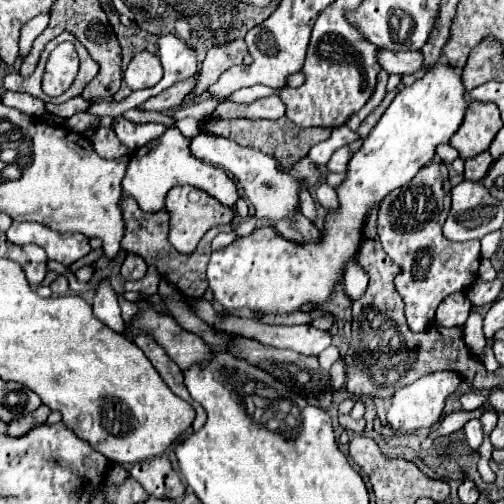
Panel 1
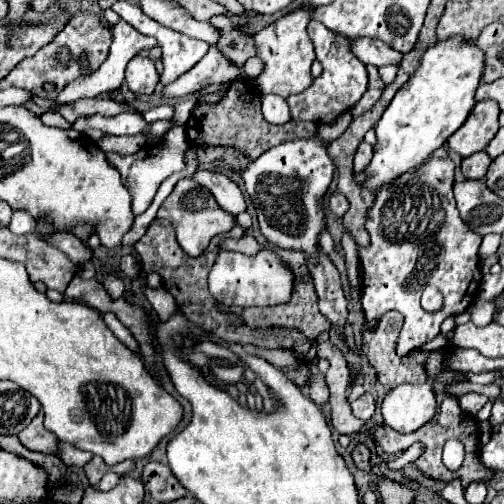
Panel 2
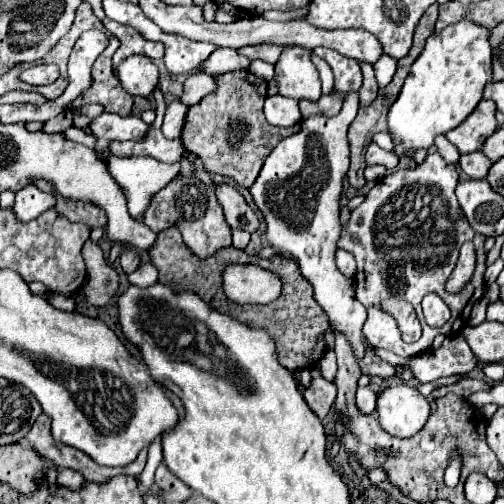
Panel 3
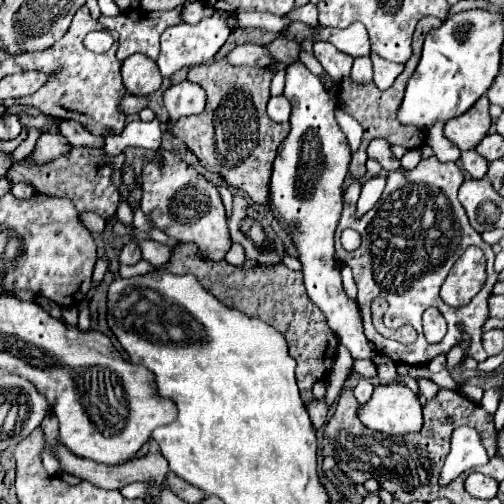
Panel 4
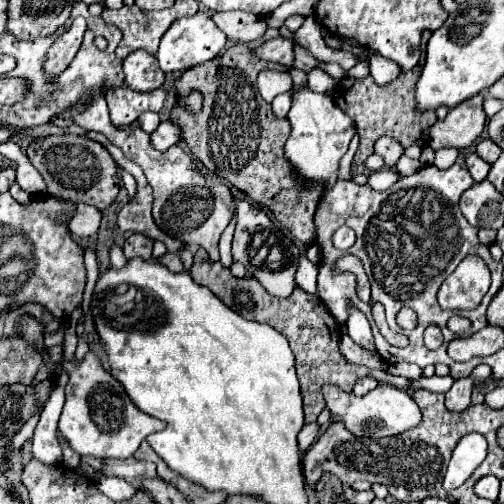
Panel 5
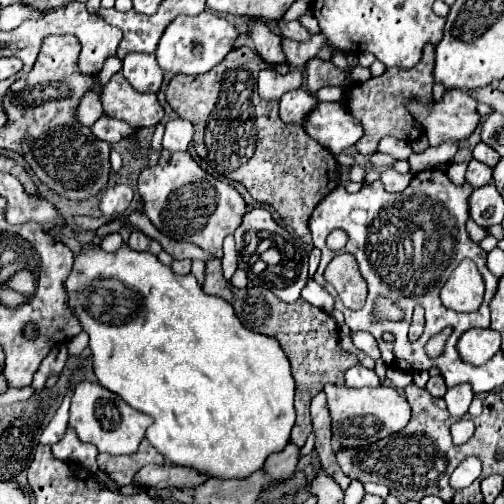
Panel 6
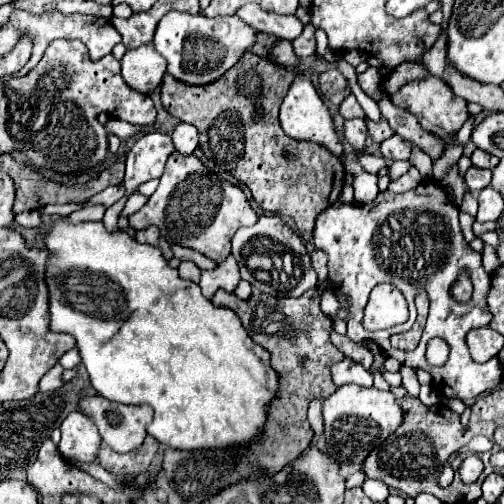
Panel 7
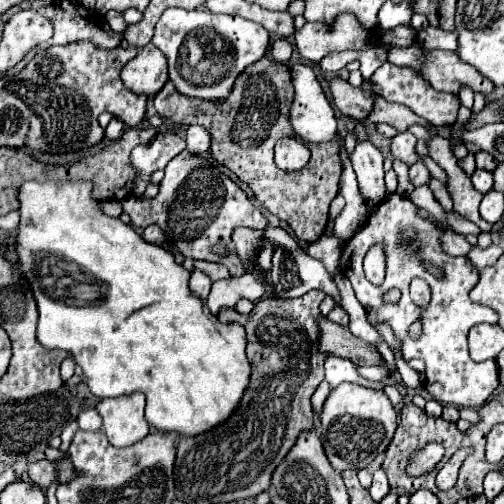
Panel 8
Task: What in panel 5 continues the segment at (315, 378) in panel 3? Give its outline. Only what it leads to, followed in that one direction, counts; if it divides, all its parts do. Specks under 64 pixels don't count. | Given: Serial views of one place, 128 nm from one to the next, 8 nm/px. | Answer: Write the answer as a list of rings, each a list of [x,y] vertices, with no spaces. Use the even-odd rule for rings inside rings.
[[[318,422],[306,424],[306,426],[302,428],[302,432],[300,432],[300,436],[298,436],[298,440],[300,440],[300,450],[302,450],[302,452],[306,452],[306,450],[310,448],[310,444],[316,440],[316,436],[318,436],[318,430],[320,430]]]

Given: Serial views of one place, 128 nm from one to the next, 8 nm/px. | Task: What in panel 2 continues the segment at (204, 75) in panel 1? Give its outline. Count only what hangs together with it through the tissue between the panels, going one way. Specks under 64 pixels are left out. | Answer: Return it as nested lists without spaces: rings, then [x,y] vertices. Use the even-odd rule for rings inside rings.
[[[216,15],[210,19],[210,23],[214,26],[220,27],[221,36],[218,40],[218,50],[228,56],[228,60],[232,64],[236,64],[238,68],[244,66],[244,62],[252,56],[256,56],[256,48],[252,44],[252,38],[240,30],[236,30],[231,25],[229,18],[224,15]]]

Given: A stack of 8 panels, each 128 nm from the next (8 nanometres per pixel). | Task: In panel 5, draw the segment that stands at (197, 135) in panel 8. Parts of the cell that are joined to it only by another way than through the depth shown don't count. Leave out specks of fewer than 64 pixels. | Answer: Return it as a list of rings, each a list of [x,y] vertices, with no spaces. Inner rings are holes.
[[[160,122],[158,128],[150,134],[150,142],[156,150],[168,150],[180,140],[178,134],[180,134],[178,126],[172,126],[172,122]]]

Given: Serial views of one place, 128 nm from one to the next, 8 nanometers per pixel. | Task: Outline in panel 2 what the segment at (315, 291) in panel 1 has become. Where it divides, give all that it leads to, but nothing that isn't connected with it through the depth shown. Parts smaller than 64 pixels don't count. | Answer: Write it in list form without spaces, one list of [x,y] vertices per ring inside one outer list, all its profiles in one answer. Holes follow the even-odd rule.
[[[450,38],[428,48],[414,76],[396,92],[374,128],[378,142],[374,144],[372,160],[364,170],[366,180],[360,186],[370,192],[378,192],[408,170],[418,168],[434,150],[446,144],[476,104],[474,92],[480,84],[482,68],[482,52],[474,46],[474,42],[466,42],[464,38]],[[262,246],[258,254],[246,256],[242,252],[220,252],[208,276],[210,294],[224,306],[276,306],[290,300],[294,290],[292,268],[270,248]]]

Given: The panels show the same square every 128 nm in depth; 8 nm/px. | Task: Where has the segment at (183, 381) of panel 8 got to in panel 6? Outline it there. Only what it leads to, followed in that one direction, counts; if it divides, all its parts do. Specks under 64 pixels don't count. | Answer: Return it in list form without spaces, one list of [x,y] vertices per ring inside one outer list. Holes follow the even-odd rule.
[[[126,244],[116,254],[106,254],[102,248],[90,248],[84,250],[80,256],[76,256],[74,274],[66,280],[66,288],[70,290],[70,304],[82,324],[82,328],[90,334],[90,350],[94,356],[94,372],[98,376],[98,382],[116,392],[122,400],[126,400],[132,408],[148,414],[154,418],[154,424],[150,426],[150,432],[146,432],[148,442],[166,458],[166,462],[194,468],[198,474],[204,474],[208,478],[220,478],[220,480],[244,480],[250,478],[254,472],[264,470],[264,462],[270,454],[282,452],[284,446],[290,440],[290,430],[296,420],[294,410],[294,376],[290,372],[290,362],[286,352],[282,350],[280,342],[272,336],[256,334],[240,324],[236,318],[232,306],[218,296],[208,296],[202,292],[194,276],[176,276],[170,266],[164,266],[156,256],[148,252],[136,252],[130,250]]]

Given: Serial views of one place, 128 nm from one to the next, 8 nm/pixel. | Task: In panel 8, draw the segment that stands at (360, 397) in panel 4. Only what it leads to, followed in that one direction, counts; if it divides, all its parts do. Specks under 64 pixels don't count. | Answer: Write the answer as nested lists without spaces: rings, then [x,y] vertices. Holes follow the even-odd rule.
[[[328,356],[326,360],[326,382],[330,388],[336,388],[342,382],[356,382],[360,386],[372,386],[366,378],[358,374],[358,366],[352,364],[352,360],[340,358],[340,356]]]

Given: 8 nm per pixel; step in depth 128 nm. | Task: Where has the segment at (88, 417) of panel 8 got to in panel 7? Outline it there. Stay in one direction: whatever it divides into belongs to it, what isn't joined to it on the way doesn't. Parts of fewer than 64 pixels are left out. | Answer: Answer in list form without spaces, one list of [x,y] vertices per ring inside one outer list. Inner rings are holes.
[[[72,412],[60,426],[62,440],[58,444],[58,452],[74,462],[74,464],[90,464],[96,462],[100,450],[100,434],[96,426],[80,412]]]

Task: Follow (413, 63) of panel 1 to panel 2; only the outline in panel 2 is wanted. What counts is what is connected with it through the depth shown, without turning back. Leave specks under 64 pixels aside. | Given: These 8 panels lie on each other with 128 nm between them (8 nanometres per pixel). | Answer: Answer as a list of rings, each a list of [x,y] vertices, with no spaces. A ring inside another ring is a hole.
[[[352,40],[352,50],[364,64],[374,64],[378,68],[388,64],[398,66],[402,62],[402,54],[388,48],[388,44],[380,44],[380,40]]]

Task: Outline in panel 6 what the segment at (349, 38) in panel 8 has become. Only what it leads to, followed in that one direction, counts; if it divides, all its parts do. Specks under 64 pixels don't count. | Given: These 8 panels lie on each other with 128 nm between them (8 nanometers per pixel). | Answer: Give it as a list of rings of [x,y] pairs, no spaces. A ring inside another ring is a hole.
[[[322,32],[312,36],[312,40],[302,42],[302,44],[294,42],[294,40],[288,40],[288,38],[282,38],[282,52],[286,56],[286,62],[290,66],[296,66],[296,68],[304,66],[312,56],[316,56],[322,50],[322,46],[326,44],[324,38],[326,36]]]

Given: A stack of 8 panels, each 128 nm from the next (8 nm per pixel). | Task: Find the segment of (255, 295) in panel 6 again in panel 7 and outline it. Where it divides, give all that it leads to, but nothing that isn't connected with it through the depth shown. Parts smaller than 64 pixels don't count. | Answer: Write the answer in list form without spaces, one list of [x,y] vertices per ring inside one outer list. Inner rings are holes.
[[[316,288],[304,292],[300,298],[276,298],[270,294],[260,294],[250,296],[248,300],[240,300],[236,294],[228,294],[226,290],[216,290],[212,302],[232,308],[240,316],[242,326],[252,336],[252,340],[256,340],[256,344],[264,346],[272,354],[272,366],[280,376],[280,392],[276,402],[272,402],[264,440],[256,444],[256,448],[228,452],[164,450],[162,472],[170,480],[172,490],[188,502],[208,500],[212,492],[218,492],[236,480],[244,480],[244,476],[252,476],[252,472],[260,472],[260,468],[276,474],[286,464],[302,456],[312,440],[306,412],[302,412],[302,396],[312,396],[312,400],[328,398],[336,390],[330,368],[332,364],[344,360],[344,354],[330,342],[332,318],[320,310],[320,294]]]

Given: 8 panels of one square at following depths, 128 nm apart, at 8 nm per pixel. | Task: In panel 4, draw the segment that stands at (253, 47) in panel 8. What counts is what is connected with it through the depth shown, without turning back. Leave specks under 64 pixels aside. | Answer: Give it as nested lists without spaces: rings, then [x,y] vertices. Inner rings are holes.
[[[212,14],[210,18],[204,18],[202,22],[198,22],[196,26],[190,24],[176,24],[170,26],[162,32],[160,36],[160,58],[158,58],[158,68],[162,72],[162,76],[170,78],[174,72],[178,72],[180,68],[186,66],[198,66],[198,64],[206,64],[214,58],[214,54],[220,50],[220,46],[226,42],[228,34],[231,33],[230,26],[228,26],[228,14]]]

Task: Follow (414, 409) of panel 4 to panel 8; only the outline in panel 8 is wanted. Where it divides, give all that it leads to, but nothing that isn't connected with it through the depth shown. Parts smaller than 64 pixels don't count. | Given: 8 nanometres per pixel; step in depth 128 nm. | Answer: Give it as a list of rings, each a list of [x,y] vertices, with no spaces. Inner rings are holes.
[[[340,384],[330,392],[322,410],[322,444],[336,472],[360,470],[384,454],[396,430],[396,410],[382,390]]]

